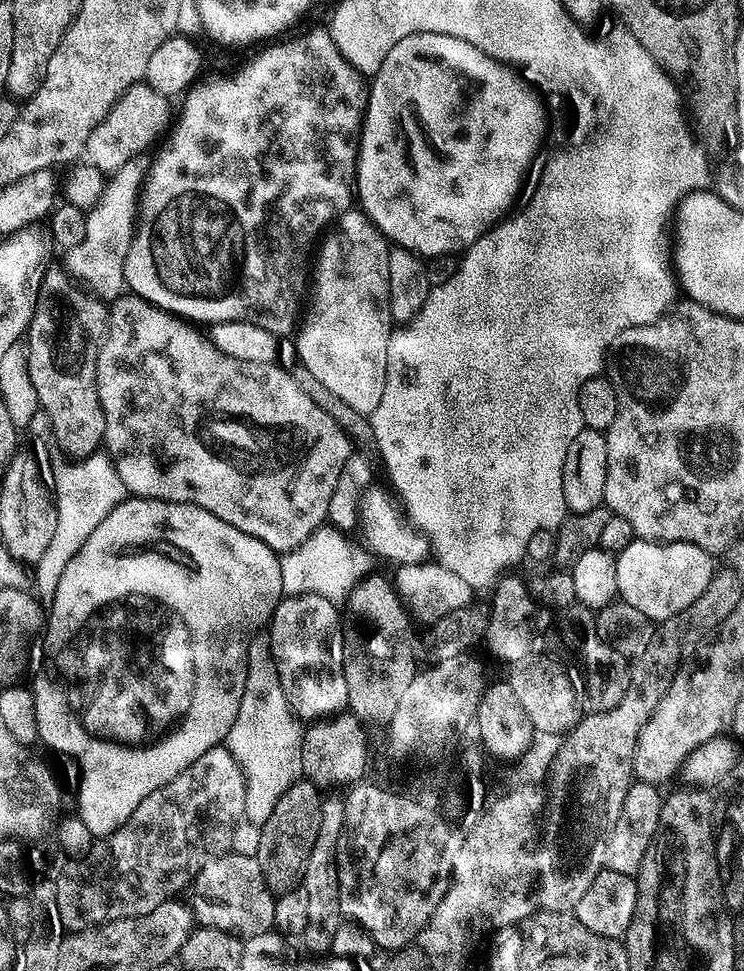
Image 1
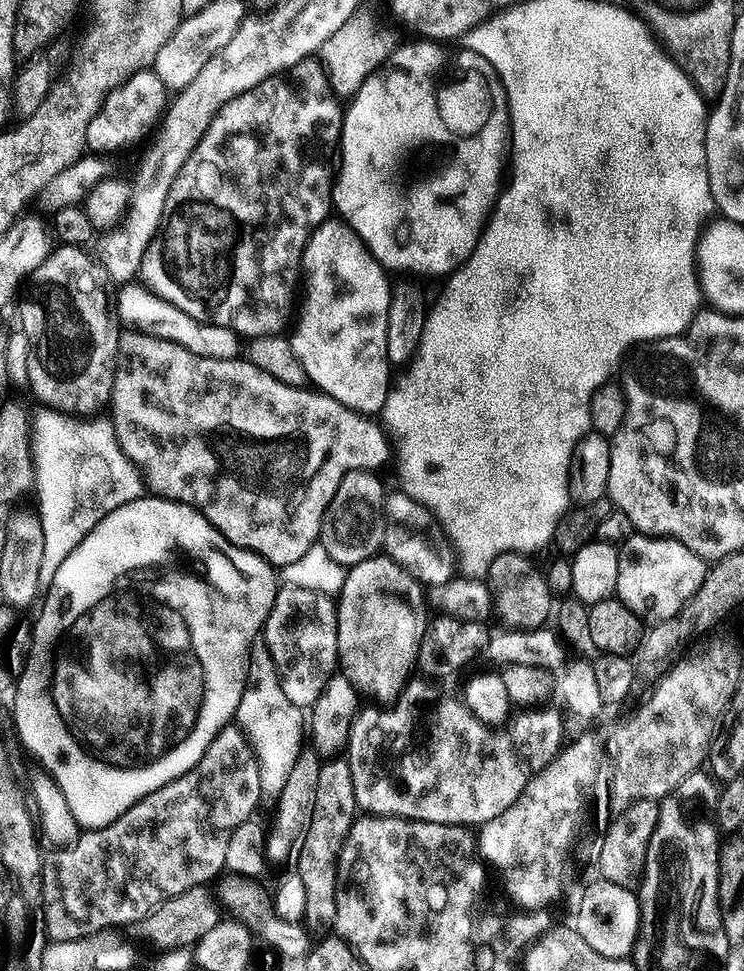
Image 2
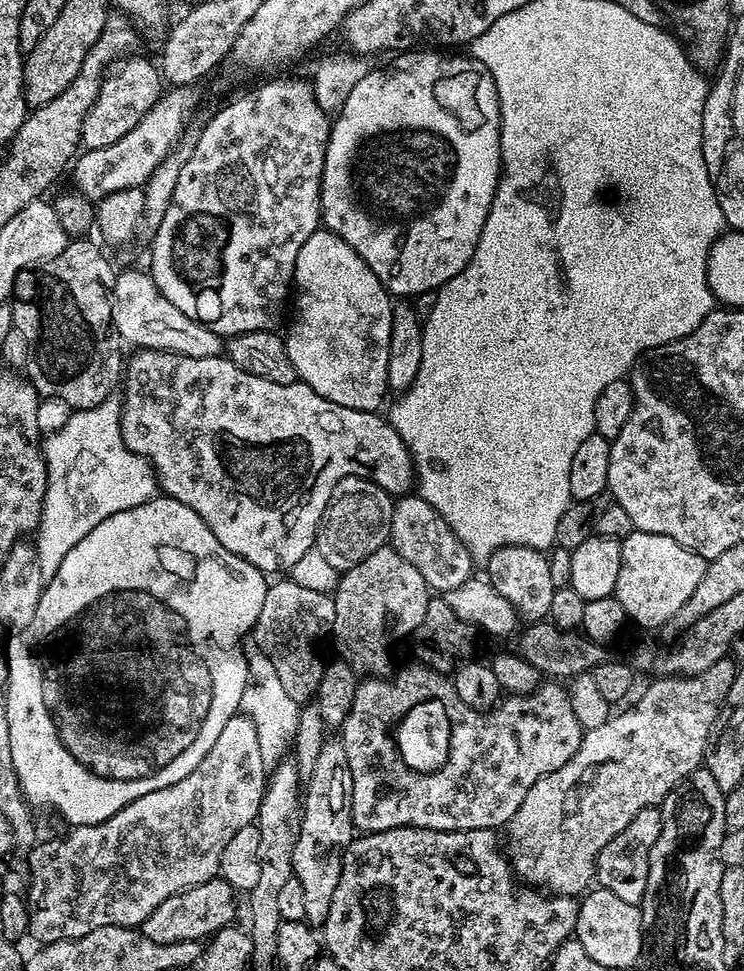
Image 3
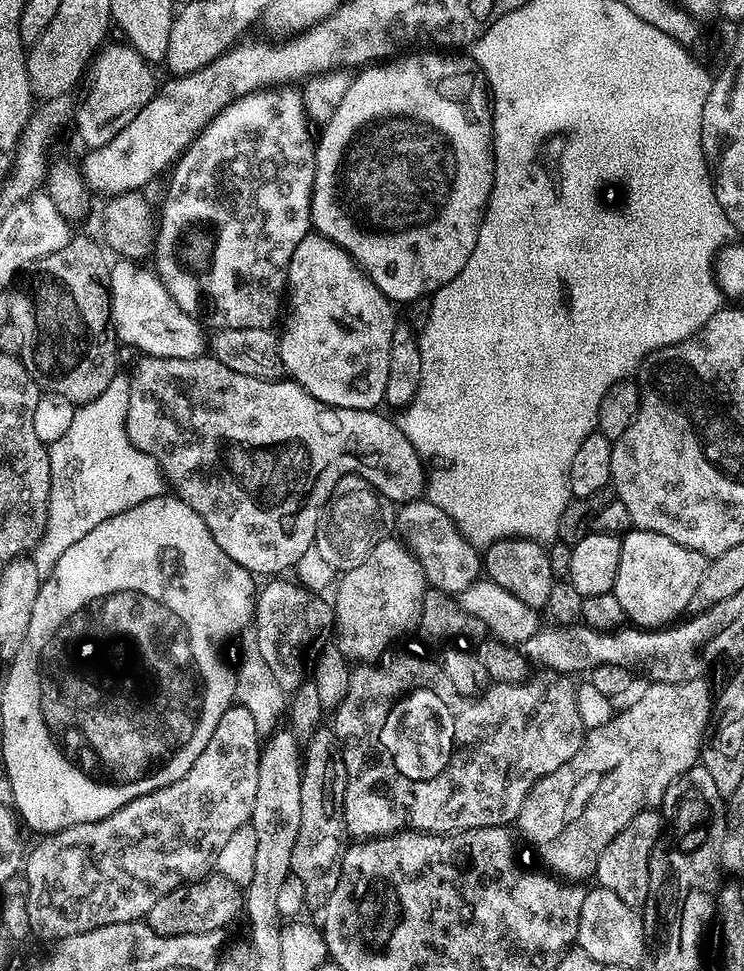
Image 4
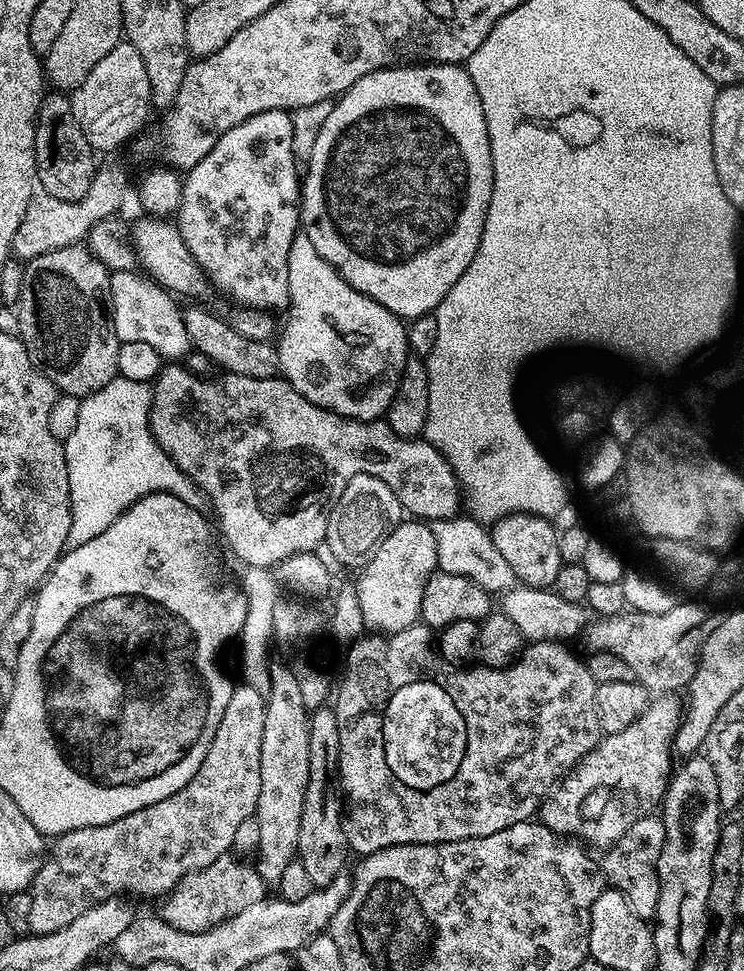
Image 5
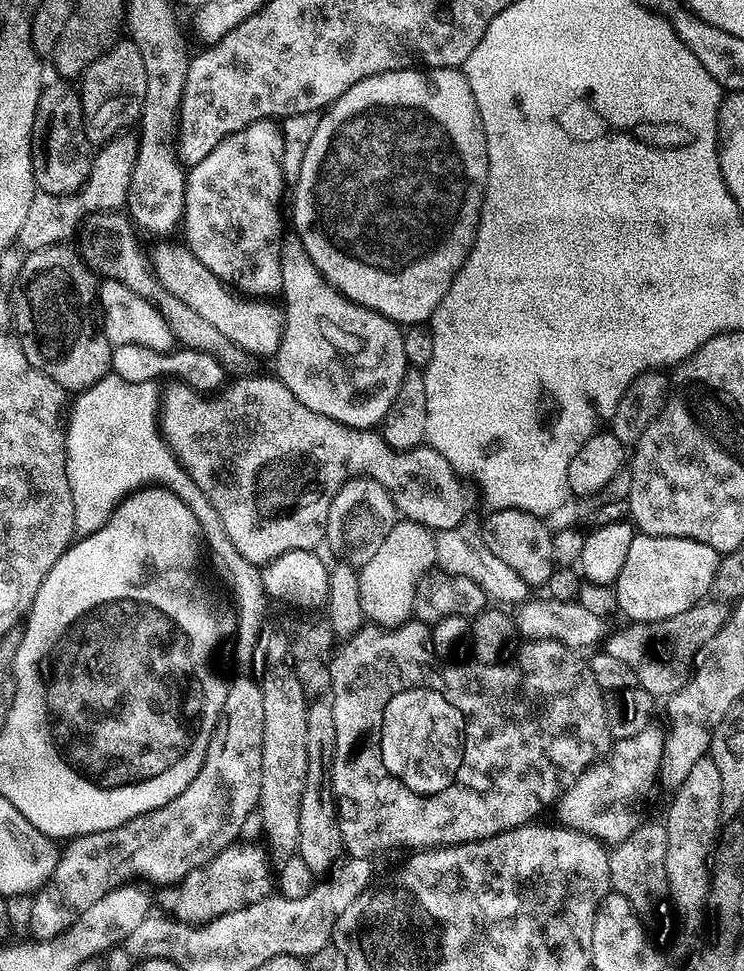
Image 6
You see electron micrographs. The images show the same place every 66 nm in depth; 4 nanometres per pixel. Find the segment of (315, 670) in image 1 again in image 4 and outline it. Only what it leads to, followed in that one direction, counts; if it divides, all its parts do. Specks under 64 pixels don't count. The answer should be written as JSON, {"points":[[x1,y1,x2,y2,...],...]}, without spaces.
{"points":[[272,578,268,584,259,589,256,598,256,611,254,623,258,630,259,653,271,673,278,680,280,687,285,693,291,694,296,691,299,684,304,683,304,647,311,642,315,636,323,637,323,632,333,627,334,608,323,599,323,595,310,591,299,582,284,580,288,578]]}

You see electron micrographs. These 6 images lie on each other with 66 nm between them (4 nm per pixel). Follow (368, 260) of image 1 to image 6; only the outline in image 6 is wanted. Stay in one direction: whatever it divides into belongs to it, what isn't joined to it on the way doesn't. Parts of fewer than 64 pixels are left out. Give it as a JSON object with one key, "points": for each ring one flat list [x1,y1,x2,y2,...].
{"points":[[285,235,280,245,280,261,284,283,284,337,274,360,279,379,284,381,290,394,294,394,298,402,302,402,302,406,326,418,334,418,348,428,375,429,390,410,402,378,410,367,402,350,404,334,401,325,353,300,347,300,337,292,312,265,312,259,306,254,299,236]]}

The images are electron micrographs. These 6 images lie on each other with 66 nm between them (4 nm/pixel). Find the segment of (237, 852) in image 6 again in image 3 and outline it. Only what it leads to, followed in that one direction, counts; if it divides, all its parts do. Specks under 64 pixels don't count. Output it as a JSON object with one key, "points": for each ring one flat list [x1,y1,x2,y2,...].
{"points":[[223,878,208,880,193,888,187,888,185,892,174,894,162,902,142,925,144,935,159,944,170,942,186,942,187,940,203,941,211,938,222,928,227,927,236,916,236,900,234,889]]}

